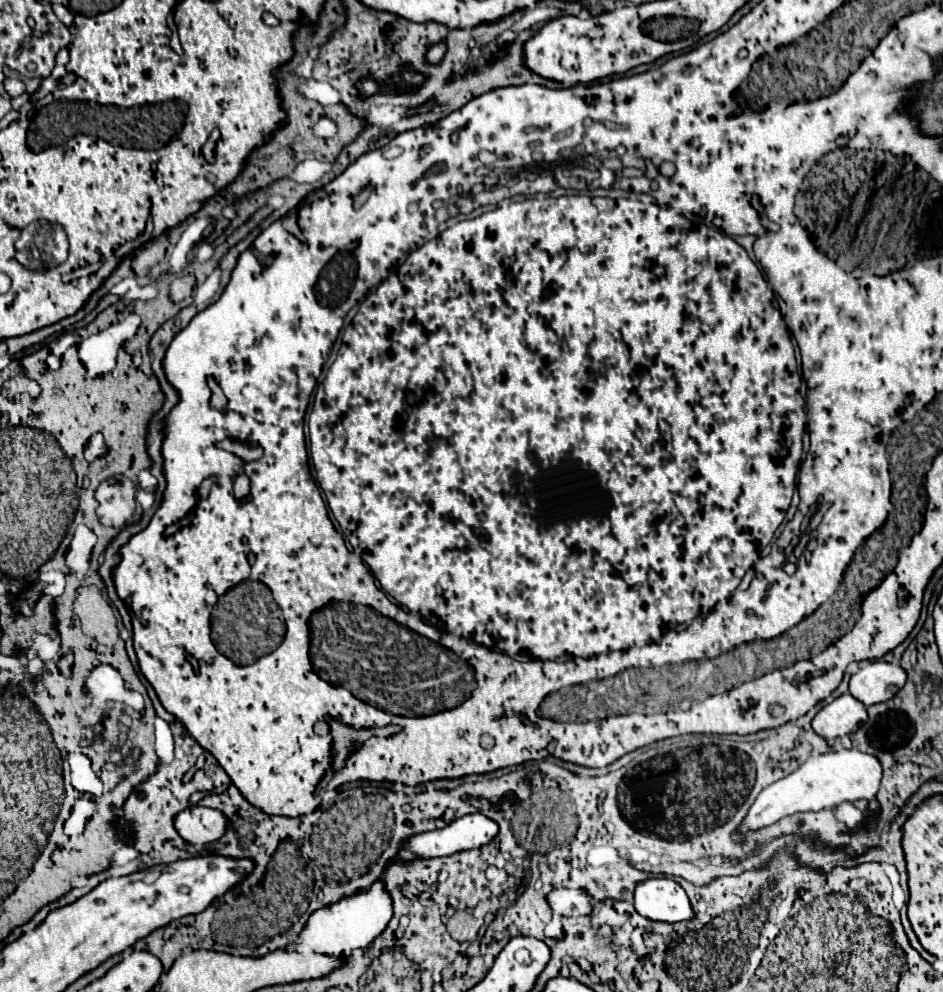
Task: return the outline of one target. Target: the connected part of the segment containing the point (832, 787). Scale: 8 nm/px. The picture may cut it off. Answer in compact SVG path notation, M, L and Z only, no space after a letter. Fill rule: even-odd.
M839 750L839 752L811 756L795 772L773 782L757 796L755 804L751 806L745 818L743 830L757 830L769 826L779 818L797 812L833 808L839 802L855 802L861 798L871 800L877 794L879 782L881 782L881 764L871 754L863 754L859 750Z

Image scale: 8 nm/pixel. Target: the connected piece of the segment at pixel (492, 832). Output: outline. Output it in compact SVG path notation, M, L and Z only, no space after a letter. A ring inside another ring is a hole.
M477 812L477 814L469 814L469 816L463 816L463 818L457 818L457 820L453 820L449 826L445 826L445 828L441 828L441 830L421 832L421 834L409 836L407 840L401 842L397 854L395 854L389 862L411 864L411 862L415 862L415 860L429 860L429 858L451 856L451 854L461 852L461 850L481 848L481 846L489 844L489 840L493 840L493 836L497 836L497 824Z

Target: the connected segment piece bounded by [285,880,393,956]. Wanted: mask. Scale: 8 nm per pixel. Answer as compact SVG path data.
M375 880L369 888L359 890L351 896L341 898L339 902L331 906L323 906L315 910L301 934L293 944L289 944L285 950L289 952L317 952L317 954L327 954L327 956L339 956L339 954L349 954L355 948L365 948L369 946L389 924L393 918L393 900L391 894L385 886L385 882Z

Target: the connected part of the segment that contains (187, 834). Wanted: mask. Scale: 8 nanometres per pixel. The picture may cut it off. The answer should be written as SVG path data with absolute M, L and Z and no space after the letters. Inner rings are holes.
M189 806L175 818L175 828L189 844L209 844L221 838L225 832L225 816L219 810Z

